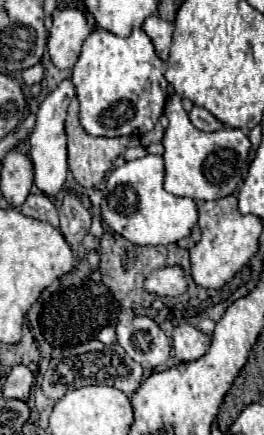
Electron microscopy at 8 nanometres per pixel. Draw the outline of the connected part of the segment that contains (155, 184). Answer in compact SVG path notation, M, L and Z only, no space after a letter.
M146 155L142 159L126 161L114 167L110 175L106 177L104 191L102 191L104 193L102 203L100 203L102 223L106 223L112 231L116 231L118 235L122 235L124 239L136 245L168 245L168 243L176 243L178 239L188 237L192 227L198 221L196 203L188 197L176 197L176 195L166 193L162 187L162 179L164 179L164 161L160 155Z

